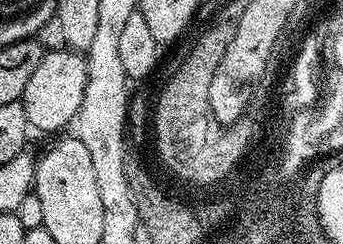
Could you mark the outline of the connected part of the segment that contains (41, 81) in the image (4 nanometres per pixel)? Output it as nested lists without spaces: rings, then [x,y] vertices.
[[[68,48],[50,49],[43,56],[39,68],[35,68],[31,80],[19,101],[27,112],[27,120],[34,131],[61,130],[76,119],[83,104],[83,92],[87,88],[87,68],[85,58],[78,51]]]

